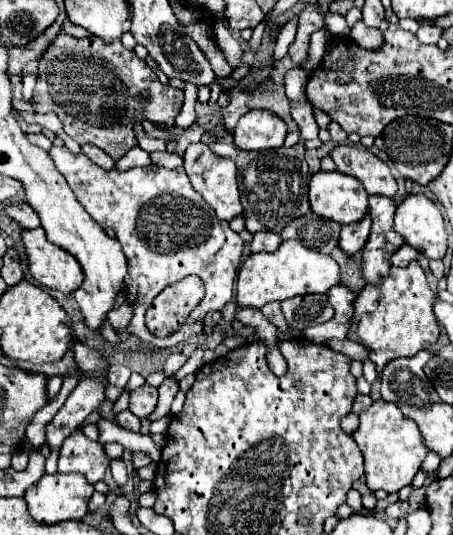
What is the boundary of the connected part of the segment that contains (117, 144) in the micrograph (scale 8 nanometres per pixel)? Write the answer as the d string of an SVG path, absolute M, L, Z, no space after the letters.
M60 34L40 58L38 68L38 84L34 90L34 110L36 112L54 112L70 138L74 138L80 146L94 144L102 148L114 162L120 160L130 148L138 146L134 124L142 120L152 120L154 124L164 124L166 128L174 126L174 118L178 116L184 104L184 92L180 88L172 88L162 84L158 76L148 68L144 60L140 60L134 50L122 46L120 40L106 44L104 40L90 36L90 38L74 38L68 34Z

